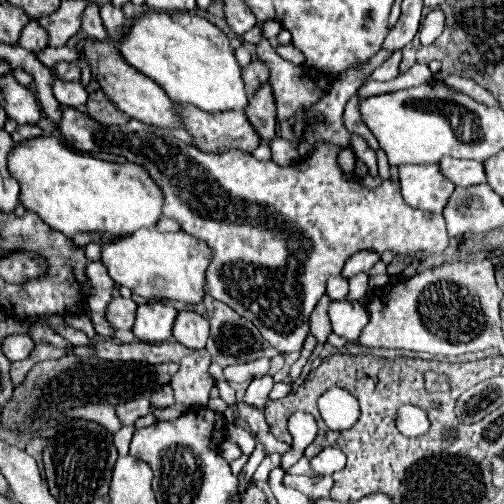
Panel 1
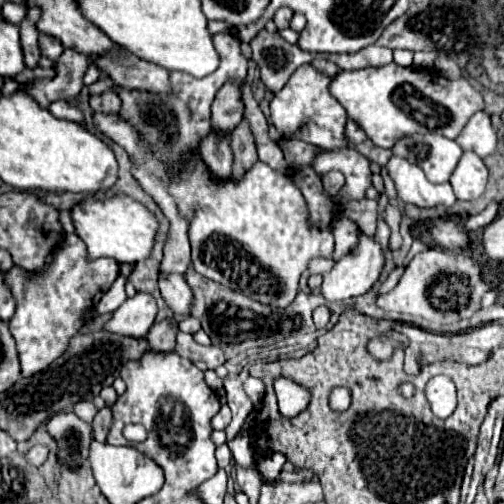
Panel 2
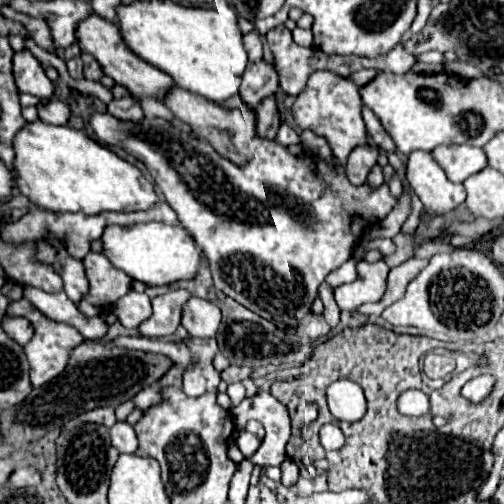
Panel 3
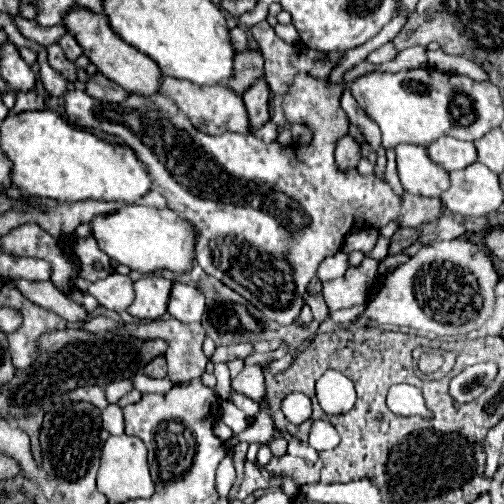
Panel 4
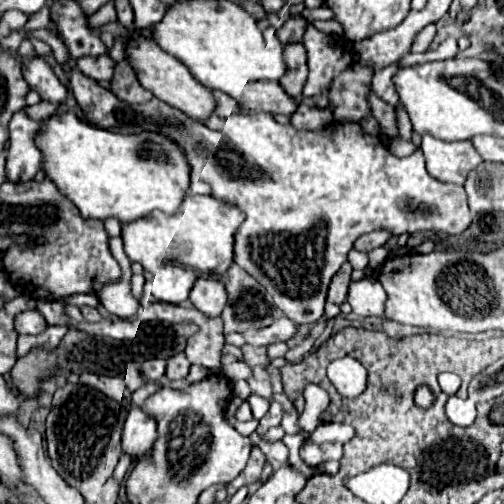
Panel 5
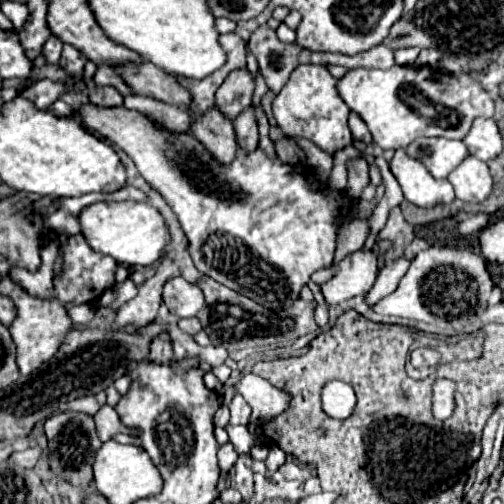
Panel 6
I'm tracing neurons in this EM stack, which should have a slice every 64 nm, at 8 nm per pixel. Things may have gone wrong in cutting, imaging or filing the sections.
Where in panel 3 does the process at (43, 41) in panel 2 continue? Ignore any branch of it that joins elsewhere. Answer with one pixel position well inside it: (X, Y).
(75, 65)

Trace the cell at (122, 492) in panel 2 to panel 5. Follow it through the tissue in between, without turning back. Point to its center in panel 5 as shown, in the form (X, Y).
(140, 435)

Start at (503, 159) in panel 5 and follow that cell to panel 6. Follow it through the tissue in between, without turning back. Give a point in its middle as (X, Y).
(441, 156)

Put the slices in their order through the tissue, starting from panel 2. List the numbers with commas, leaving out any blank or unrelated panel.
2, 6, 3, 4, 1, 5

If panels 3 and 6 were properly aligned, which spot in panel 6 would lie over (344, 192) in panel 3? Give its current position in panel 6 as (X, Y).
(330, 188)

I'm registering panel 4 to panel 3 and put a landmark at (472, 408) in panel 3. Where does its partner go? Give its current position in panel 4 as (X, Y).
(462, 401)

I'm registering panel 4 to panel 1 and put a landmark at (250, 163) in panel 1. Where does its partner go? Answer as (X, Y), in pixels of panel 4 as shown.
(247, 142)

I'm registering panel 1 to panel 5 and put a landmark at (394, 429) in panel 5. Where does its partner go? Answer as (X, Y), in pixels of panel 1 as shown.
(385, 456)

